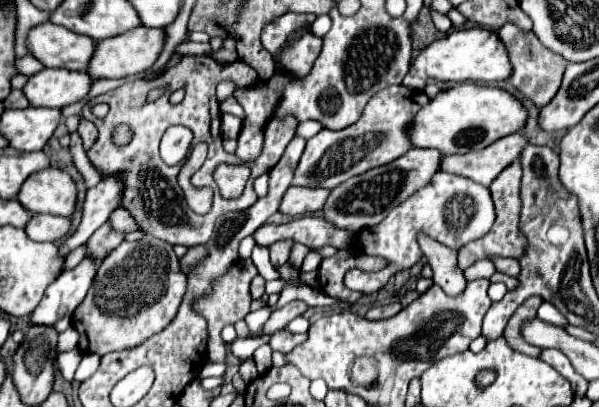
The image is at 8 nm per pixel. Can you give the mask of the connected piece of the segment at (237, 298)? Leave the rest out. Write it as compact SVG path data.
M240 259L224 277L216 279L216 287L214 287L214 293L210 297L202 297L200 303L196 303L196 311L200 311L200 315L206 317L208 321L208 331L210 331L210 337L208 337L208 359L214 361L214 363L226 363L226 355L228 355L228 343L220 337L220 331L226 327L226 325L234 325L238 319L244 319L250 311L250 303L252 303L252 297L250 297L250 283L252 279L258 275L256 271L256 265L252 263L252 259Z

